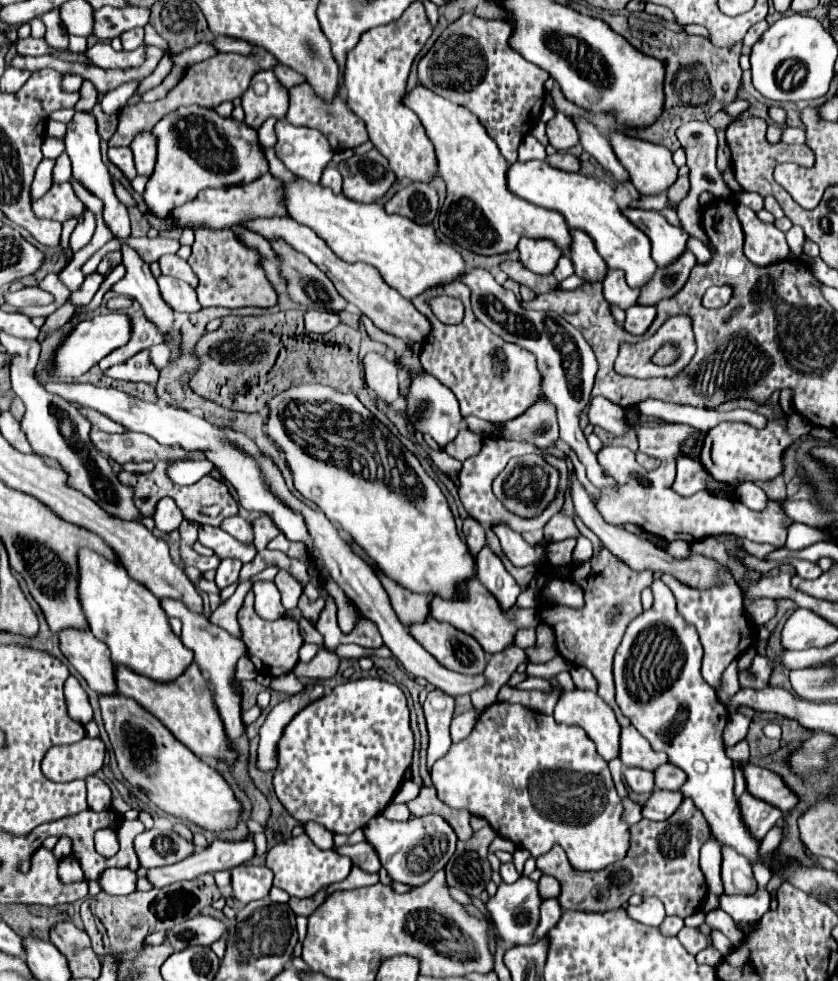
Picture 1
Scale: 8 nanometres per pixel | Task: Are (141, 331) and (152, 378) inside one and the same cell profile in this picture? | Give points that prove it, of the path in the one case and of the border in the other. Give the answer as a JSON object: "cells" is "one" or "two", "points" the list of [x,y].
{"cells":"two","points":[[104,371],[116,364],[126,362],[126,360],[129,360],[142,350],[149,349]]}

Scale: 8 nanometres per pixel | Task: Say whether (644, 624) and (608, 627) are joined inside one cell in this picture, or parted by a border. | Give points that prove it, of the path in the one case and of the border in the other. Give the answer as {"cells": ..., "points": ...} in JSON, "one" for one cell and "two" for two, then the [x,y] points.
{"cells":"two","points":[[619,706],[615,699],[613,659],[618,646],[622,643],[622,638],[628,626],[643,611]]}

